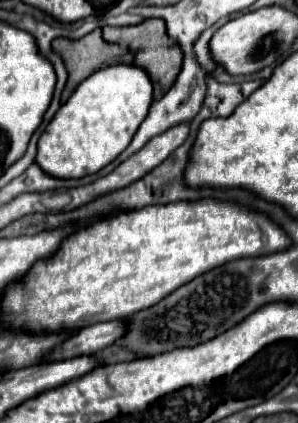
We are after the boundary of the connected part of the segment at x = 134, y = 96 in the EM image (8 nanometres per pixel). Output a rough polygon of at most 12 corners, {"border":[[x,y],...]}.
{"border":[[143,68],[97,70],[55,112],[37,166],[63,180],[129,146],[153,102]]}

